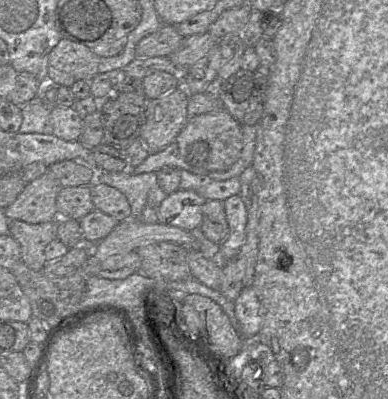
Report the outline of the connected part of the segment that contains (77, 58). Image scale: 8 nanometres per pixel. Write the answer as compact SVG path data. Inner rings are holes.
M62 38L49 53L47 82L70 88L77 81L91 81L99 74L100 59L87 46Z

